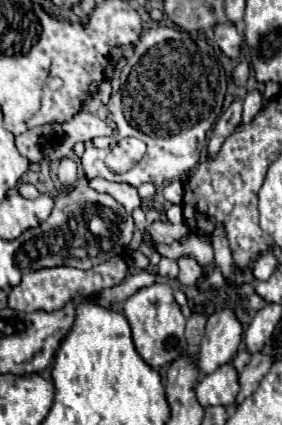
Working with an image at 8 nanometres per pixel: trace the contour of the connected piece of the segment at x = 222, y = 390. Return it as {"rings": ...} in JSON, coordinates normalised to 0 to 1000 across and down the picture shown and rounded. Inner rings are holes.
{"rings":[[[826,854],[784,859],[762,878],[727,882],[699,906],[699,939],[720,958],[819,953],[848,925],[848,878]]]}

